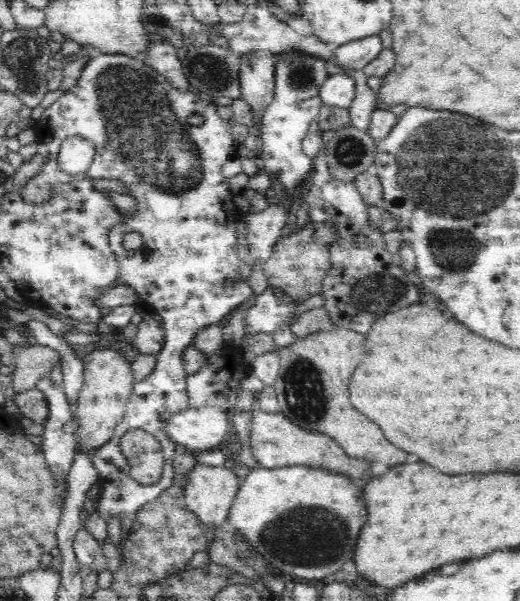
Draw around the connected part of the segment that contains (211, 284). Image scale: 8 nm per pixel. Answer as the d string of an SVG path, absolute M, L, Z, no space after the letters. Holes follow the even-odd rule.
M97 52L96 56L94 58L90 58L87 61L87 64L82 68L77 84L75 84L75 86L73 86L70 90L67 90L66 93L61 96L61 98L59 98L56 102L53 102L53 104L51 104L51 106L44 111L40 119L36 121L36 124L33 128L36 142L47 145L49 153L51 154L57 154L57 151L59 151L62 143L67 138L72 138L75 136L85 138L93 142L97 154L91 166L89 166L88 172L83 175L60 174L59 167L57 167L57 160L45 160L45 166L43 166L43 170L41 170L39 174L27 179L25 184L21 187L21 198L25 202L30 202L31 204L41 204L41 202L47 202L47 200L51 200L51 196L53 196L53 188L55 188L57 184L71 182L73 178L79 179L81 177L83 178L83 176L87 176L92 179L109 178L111 180L121 180L121 182L123 182L123 184L130 190L129 195L132 195L138 202L138 207L136 208L136 211L125 212L125 215L128 216L128 220L123 225L115 226L109 234L110 248L112 249L113 254L117 257L119 268L119 278L117 278L115 285L125 284L129 285L131 289L135 290L135 293L139 295L139 300L136 306L148 310L148 312L151 314L159 315L161 325L165 331L163 346L157 354L157 366L155 366L155 370L153 370L153 372L151 372L151 374L149 374L149 376L147 376L147 378L143 379L141 382L135 382L135 384L132 386L132 393L128 398L128 405L124 417L119 424L119 428L115 430L111 440L109 440L107 444L99 446L99 448L97 448L97 450L91 454L92 463L97 469L101 485L98 503L96 504L96 512L98 512L98 515L106 522L109 522L109 518L119 519L127 518L127 516L129 516L133 519L137 512L141 510L141 506L143 506L143 504L157 500L161 492L165 492L165 490L169 490L169 488L173 486L173 480L175 479L173 459L175 458L175 446L177 446L177 443L175 443L175 440L171 439L171 437L167 435L165 426L167 426L167 420L171 420L171 416L173 416L173 414L177 414L177 412L188 408L189 395L186 389L186 379L188 378L188 375L184 370L182 354L184 353L184 350L190 346L189 344L194 341L194 336L197 334L197 332L199 332L199 330L204 329L209 325L215 325L219 320L225 318L229 312L233 312L237 306L240 308L246 307L254 297L253 288L250 287L251 284L249 284L249 280L243 279L242 282L239 281L239 278L241 278L241 262L243 262L243 259L239 257L237 224L241 221L241 213L232 204L232 198L235 194L233 194L229 189L229 181L227 181L225 176L222 175L221 171L223 164L225 164L227 160L231 160L238 155L239 148L235 142L235 138L233 138L231 124L219 117L219 114L217 114L217 109L218 104L213 104L205 99L201 99L193 91L178 90L175 86L172 86L167 81L165 76L159 74L159 72L157 72L152 66L145 64L145 62L143 62L139 56L133 57L125 54L105 54ZM191 116L202 116L203 124L201 124L201 126L193 126L193 124L189 122L189 118L191 118ZM41 174L45 174L45 178L49 178L49 182L41 182L41 178L43 178ZM131 232L141 233L141 235L143 235L143 239L145 239L145 242L143 242L139 248L125 249L125 245L123 245L123 243L125 243L125 238ZM133 429L145 430L145 432L155 436L155 439L157 439L159 444L161 444L161 448L163 449L163 454L165 457L165 466L163 466L161 480L159 480L157 484L149 484L149 486L145 486L144 484L139 484L136 480L131 478L130 466L127 458L125 458L125 455L121 452L120 442L121 438L127 434L127 431Z

